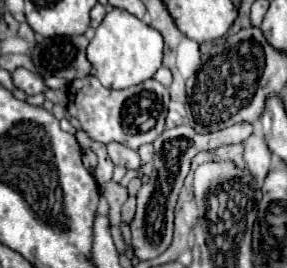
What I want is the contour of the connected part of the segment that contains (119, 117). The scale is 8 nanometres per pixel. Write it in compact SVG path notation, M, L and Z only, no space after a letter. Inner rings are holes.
M85 76L81 80L71 82L67 110L71 116L79 120L81 128L93 140L101 144L119 142L123 146L139 150L139 146L155 142L165 130L167 104L169 104L167 88L153 78L125 90L111 90L111 88L103 88L95 76ZM143 92L145 92L145 98L143 98Z

